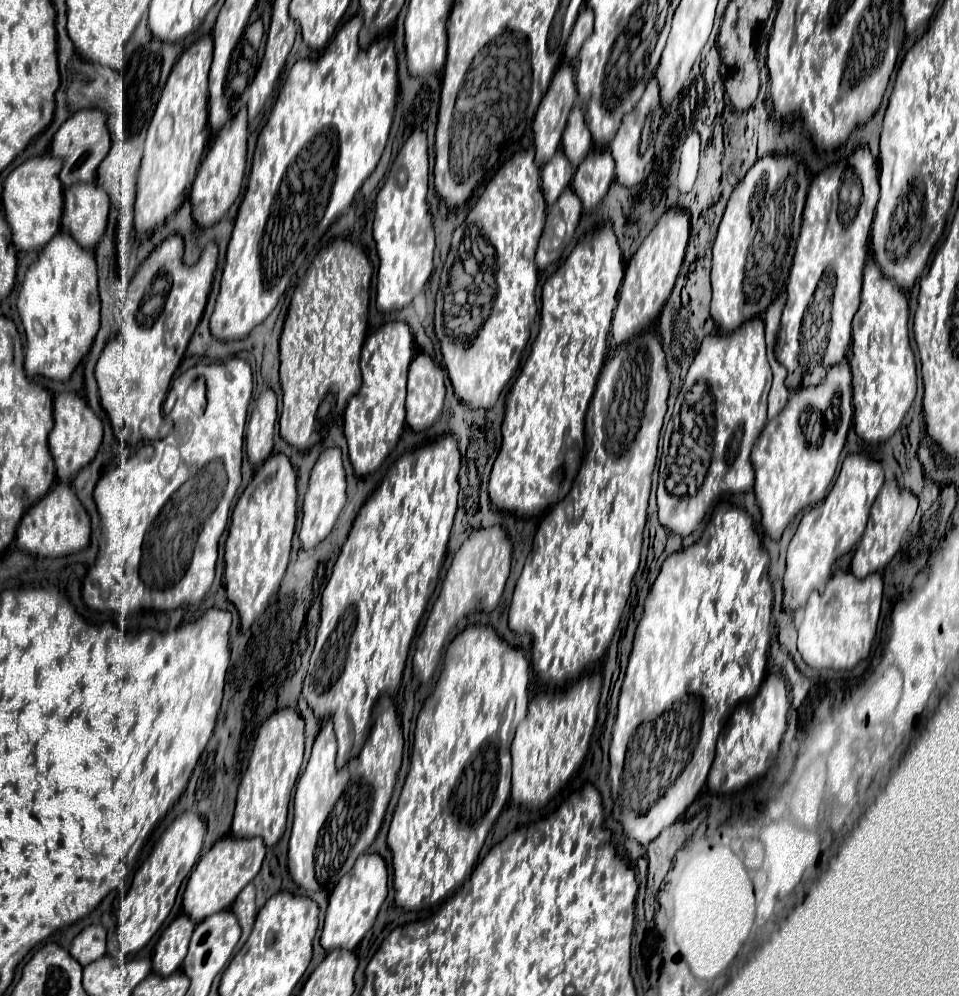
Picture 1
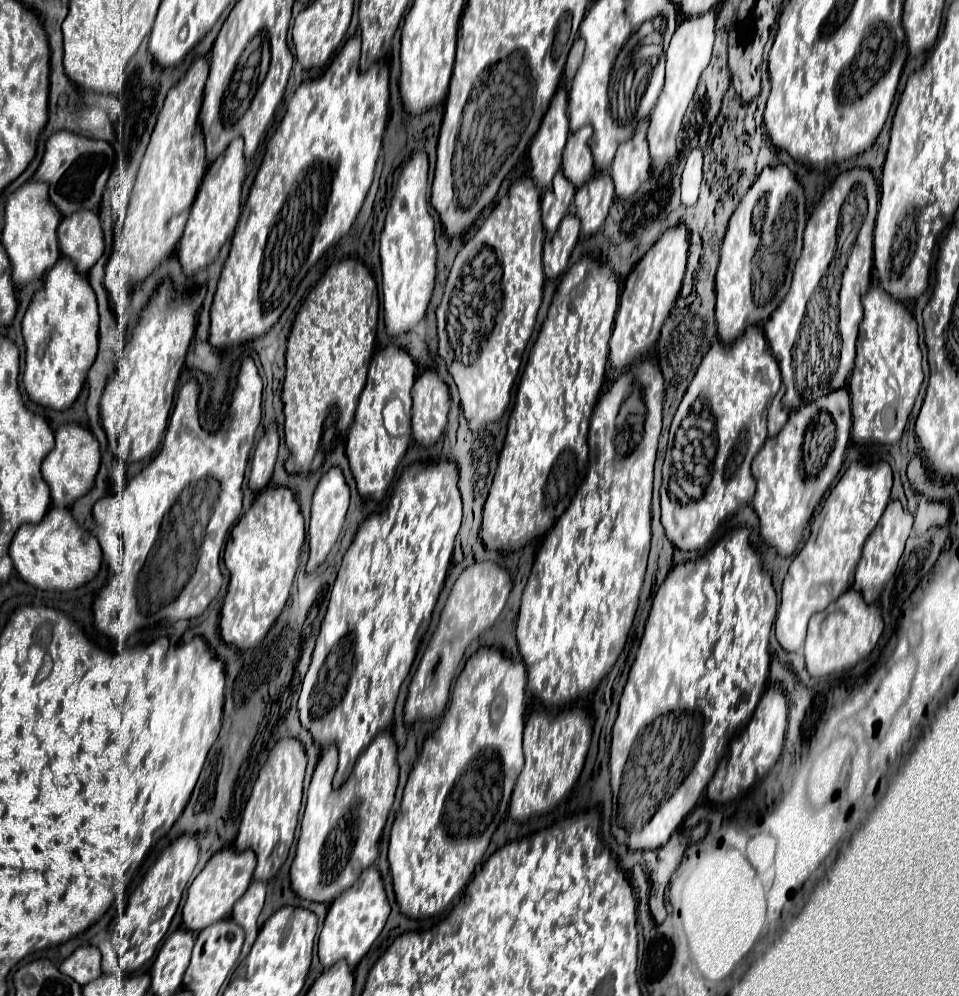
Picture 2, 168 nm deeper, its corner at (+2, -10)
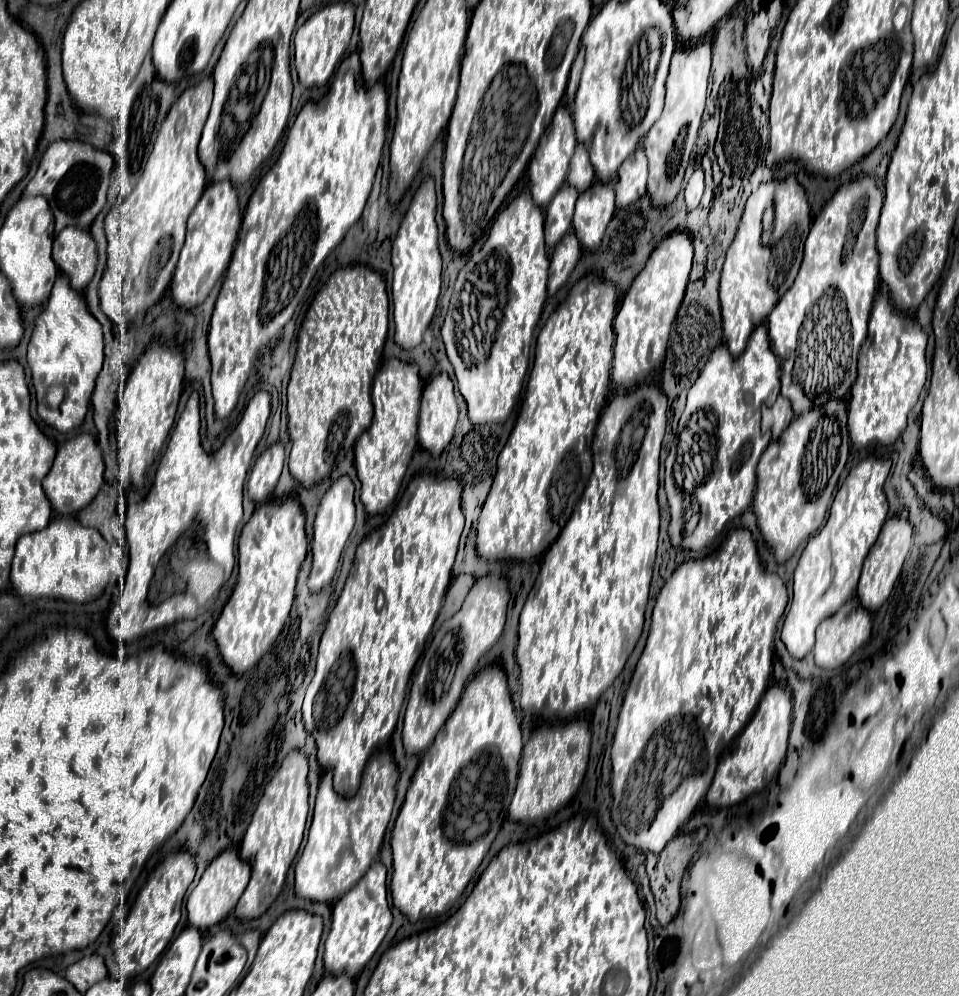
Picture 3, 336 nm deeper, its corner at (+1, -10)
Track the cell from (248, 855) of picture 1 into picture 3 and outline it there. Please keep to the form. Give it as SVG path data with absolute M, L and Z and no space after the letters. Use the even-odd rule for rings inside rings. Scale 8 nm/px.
M226 849L224 853L220 853L208 865L200 883L194 887L194 891L188 897L188 903L186 903L188 924L196 927L196 929L202 929L202 931L206 931L212 925L218 925L236 907L236 903L242 897L248 881L250 881L250 863L244 861L238 855L238 851L234 851L234 849Z

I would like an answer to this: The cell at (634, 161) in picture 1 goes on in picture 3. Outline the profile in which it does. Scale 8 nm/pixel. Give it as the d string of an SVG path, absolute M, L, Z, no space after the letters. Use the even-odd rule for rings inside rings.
M640 147L618 169L616 207L626 209L634 201L638 201L646 193L646 179L648 179L648 161L646 161L646 155Z

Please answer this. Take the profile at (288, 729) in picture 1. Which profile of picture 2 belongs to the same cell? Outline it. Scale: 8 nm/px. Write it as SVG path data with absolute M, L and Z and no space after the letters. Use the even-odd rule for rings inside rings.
M285 737L275 743L275 747L269 751L265 765L259 771L251 797L243 809L239 833L235 839L237 851L245 851L245 849L255 851L257 855L255 879L261 881L271 879L287 859L289 847L293 843L293 833L297 827L299 807L301 807L305 765L307 765L307 757L301 741L295 737Z

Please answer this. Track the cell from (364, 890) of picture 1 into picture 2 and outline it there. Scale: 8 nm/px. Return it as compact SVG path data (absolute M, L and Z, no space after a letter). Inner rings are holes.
M369 867L361 873L361 877L355 881L355 885L349 891L343 891L329 907L323 931L319 935L319 959L323 967L331 967L339 959L345 959L351 969L357 967L357 963L363 959L363 955L369 951L373 941L379 937L381 929L385 927L385 921L389 917L389 903L383 889L381 875L375 867Z

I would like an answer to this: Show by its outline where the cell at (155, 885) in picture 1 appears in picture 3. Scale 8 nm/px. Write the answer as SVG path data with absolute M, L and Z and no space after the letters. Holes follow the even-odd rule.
M188 851L174 852L161 862L150 875L144 889L138 893L136 903L132 905L130 915L124 923L124 929L118 931L114 939L114 959L118 963L118 971L122 979L132 979L144 973L166 949L180 921L180 907L184 893L196 873L196 865Z

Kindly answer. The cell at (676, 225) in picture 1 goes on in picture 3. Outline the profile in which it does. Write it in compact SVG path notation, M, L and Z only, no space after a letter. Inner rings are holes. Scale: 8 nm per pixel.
M675 231L666 237L650 255L646 267L632 281L622 307L614 319L614 331L618 335L614 345L611 380L619 387L632 389L646 381L658 365L662 365L668 349L670 329L676 319L678 307L684 299L688 275L692 267L692 239L685 231Z

